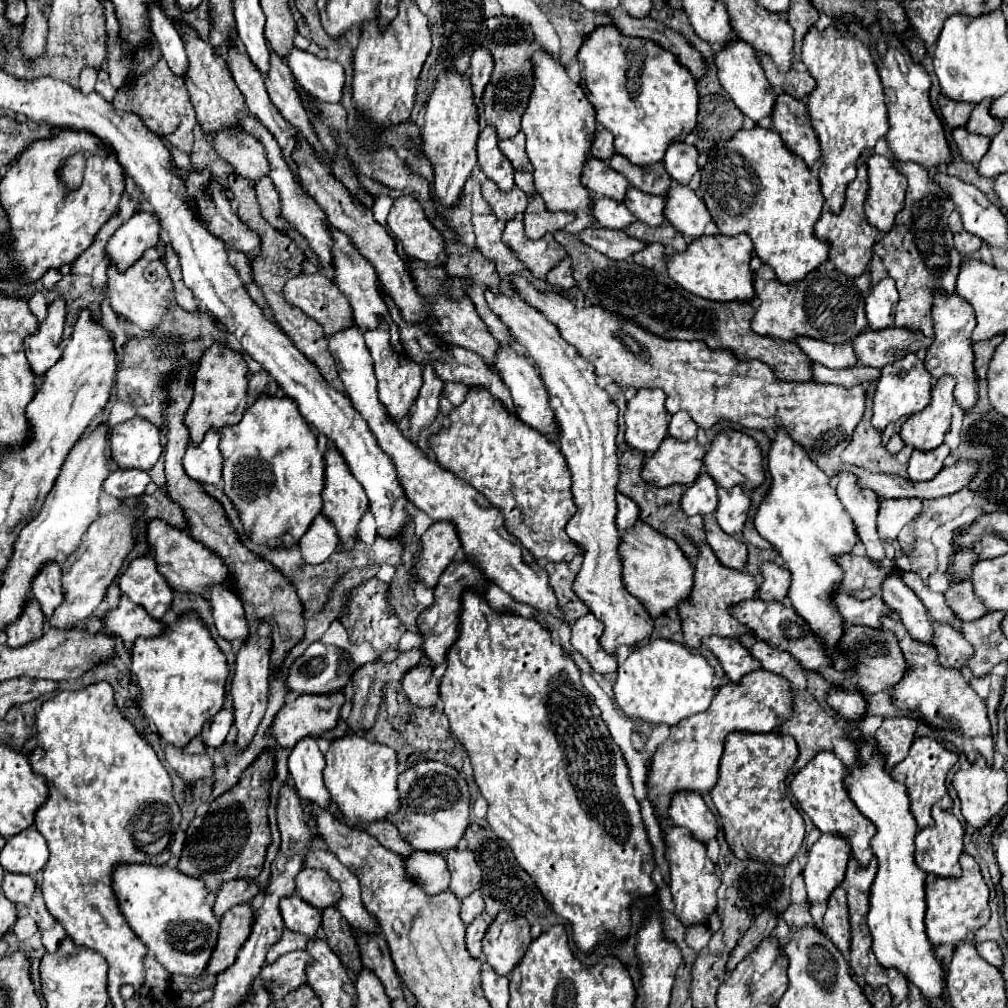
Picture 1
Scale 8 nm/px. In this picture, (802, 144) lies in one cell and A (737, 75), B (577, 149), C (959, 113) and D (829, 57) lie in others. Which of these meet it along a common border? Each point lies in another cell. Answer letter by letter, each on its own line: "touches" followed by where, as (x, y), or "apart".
A: touches (774, 104)
B: apart
C: apart
D: touches (813, 129)

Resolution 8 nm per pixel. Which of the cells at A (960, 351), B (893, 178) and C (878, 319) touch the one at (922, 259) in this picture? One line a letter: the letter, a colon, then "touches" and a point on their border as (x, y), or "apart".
A: touches (932, 308)
B: touches (905, 195)
C: touches (898, 297)

